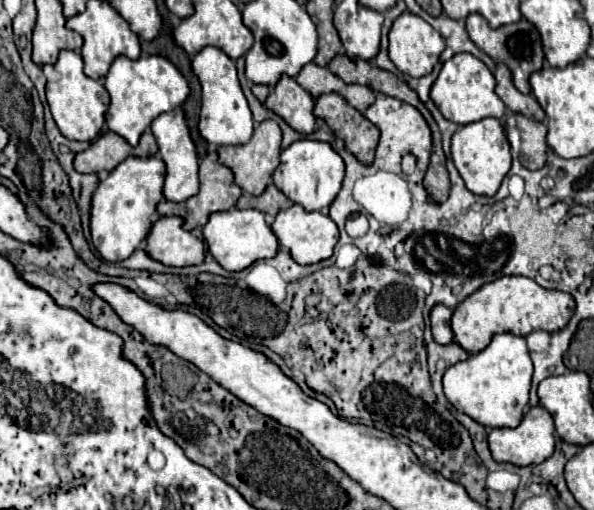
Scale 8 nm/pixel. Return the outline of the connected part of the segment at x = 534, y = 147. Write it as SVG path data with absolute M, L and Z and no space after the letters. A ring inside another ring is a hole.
M520 113L510 115L516 115L520 130L507 132L507 138L510 146L521 145L520 163L532 171L542 169L546 163L546 125Z

